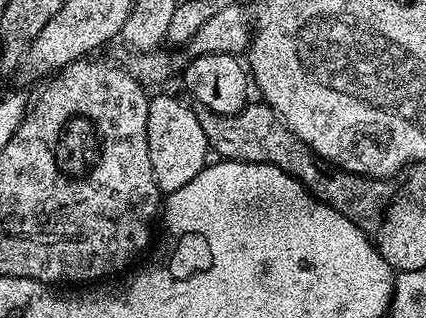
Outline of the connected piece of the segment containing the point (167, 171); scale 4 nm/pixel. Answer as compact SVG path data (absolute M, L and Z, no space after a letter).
M153 95L149 99L146 138L150 150L150 166L161 193L182 190L182 186L186 186L186 182L190 182L190 178L194 178L194 174L198 174L209 163L210 149L206 134L202 134L202 126L198 118L194 118L192 107L187 103L184 105L176 96Z

